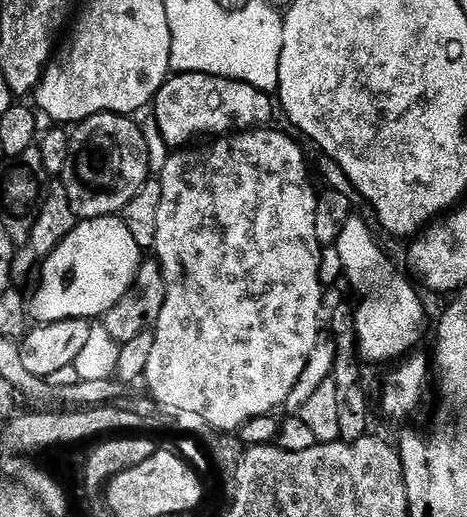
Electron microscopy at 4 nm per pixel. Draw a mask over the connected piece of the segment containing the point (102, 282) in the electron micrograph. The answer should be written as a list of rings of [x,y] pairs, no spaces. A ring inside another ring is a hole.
[[[116,215],[98,219],[82,219],[77,228],[68,235],[50,255],[44,256],[41,280],[37,292],[31,295],[31,315],[38,324],[54,323],[64,319],[96,320],[104,317],[110,309],[131,289],[135,273],[143,262],[143,249],[135,245],[135,237],[127,230],[124,218]]]

